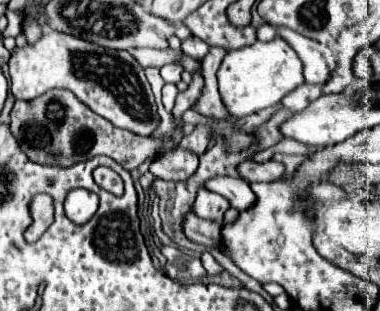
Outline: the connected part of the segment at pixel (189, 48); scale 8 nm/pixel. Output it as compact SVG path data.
M197 37L182 41L181 48L186 55L197 61L201 61L209 51L209 46Z

